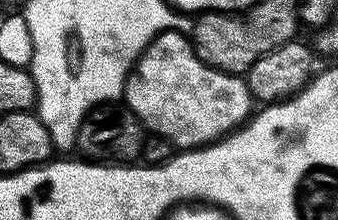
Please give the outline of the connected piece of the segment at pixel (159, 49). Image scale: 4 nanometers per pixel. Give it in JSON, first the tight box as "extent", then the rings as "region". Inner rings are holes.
{"extent":[123,28,255,151],"region":[[[177,28],[163,31],[138,58],[129,73],[123,93],[124,105],[132,110],[146,131],[171,140],[182,151],[195,150],[199,146],[211,146],[221,141],[226,134],[245,125],[254,113],[255,99],[249,91],[249,83],[236,74],[224,74],[201,59],[190,39],[180,34]]]}

